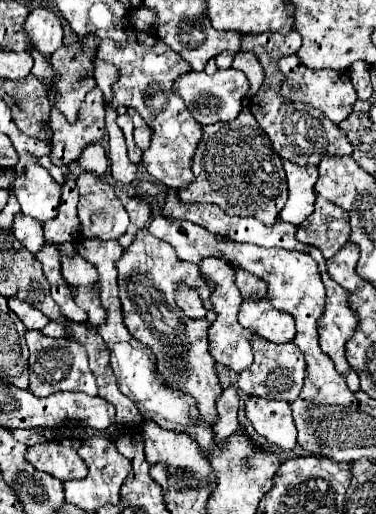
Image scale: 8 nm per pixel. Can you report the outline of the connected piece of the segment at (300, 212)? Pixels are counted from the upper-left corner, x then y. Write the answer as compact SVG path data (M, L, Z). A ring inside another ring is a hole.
M283 160L283 168L287 172L287 186L289 186L289 200L283 206L279 218L293 226L299 226L307 220L315 210L315 180L317 180L317 166L297 166L289 160Z

